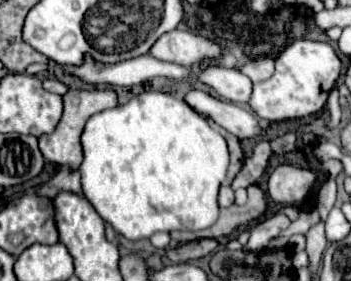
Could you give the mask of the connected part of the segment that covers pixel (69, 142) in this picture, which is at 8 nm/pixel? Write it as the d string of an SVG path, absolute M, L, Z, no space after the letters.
M77 89L77 91L67 91L63 95L63 117L57 125L57 129L49 135L39 137L39 149L43 157L51 163L57 165L67 165L71 169L79 169L83 161L83 149L81 149L81 133L91 115L97 111L109 109L117 105L117 93L113 89Z

